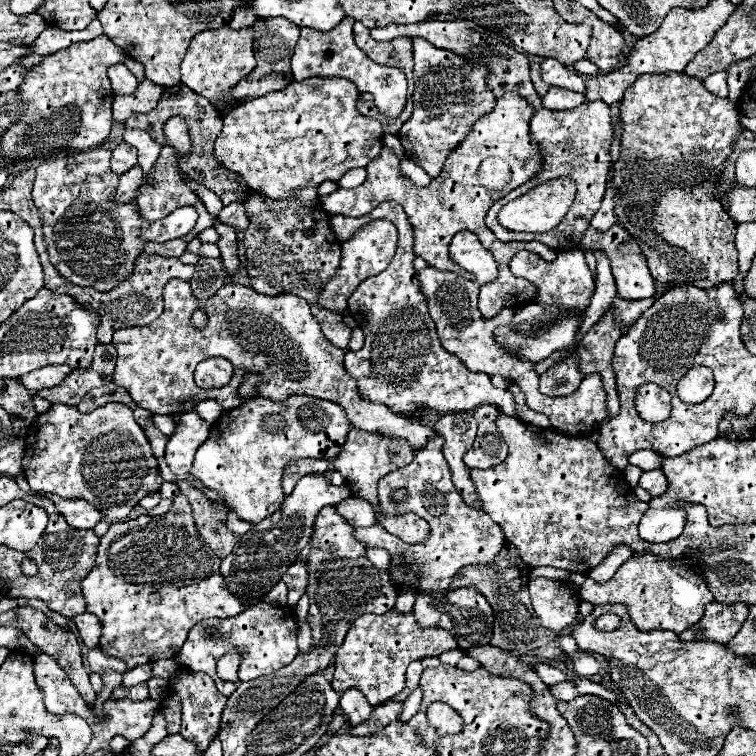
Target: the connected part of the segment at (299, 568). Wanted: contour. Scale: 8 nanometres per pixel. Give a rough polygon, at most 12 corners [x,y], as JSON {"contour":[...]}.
{"contour":[[298,559],[282,581],[288,585],[288,605],[306,593],[308,565]]}

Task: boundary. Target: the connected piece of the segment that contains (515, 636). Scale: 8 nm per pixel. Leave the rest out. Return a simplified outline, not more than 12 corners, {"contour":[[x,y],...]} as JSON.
{"contour":[[506,543],[488,565],[462,567],[494,609],[492,645],[526,655],[554,641],[532,609],[530,567]]}

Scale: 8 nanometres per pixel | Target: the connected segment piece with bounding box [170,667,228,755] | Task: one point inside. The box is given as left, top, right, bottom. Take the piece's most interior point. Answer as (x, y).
(202, 705)

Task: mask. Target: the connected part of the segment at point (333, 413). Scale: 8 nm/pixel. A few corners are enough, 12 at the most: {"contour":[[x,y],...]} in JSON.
{"contour":[[292,395],[222,413],[192,475],[260,523],[282,473],[334,459],[350,421]]}

